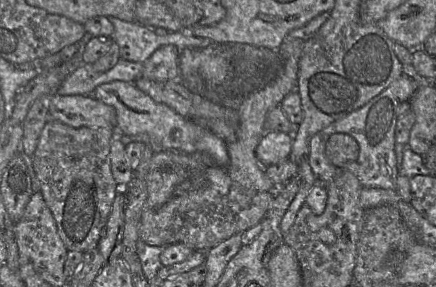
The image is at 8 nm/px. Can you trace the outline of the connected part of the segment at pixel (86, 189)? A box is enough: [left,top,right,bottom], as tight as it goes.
[32,119,118,253]

